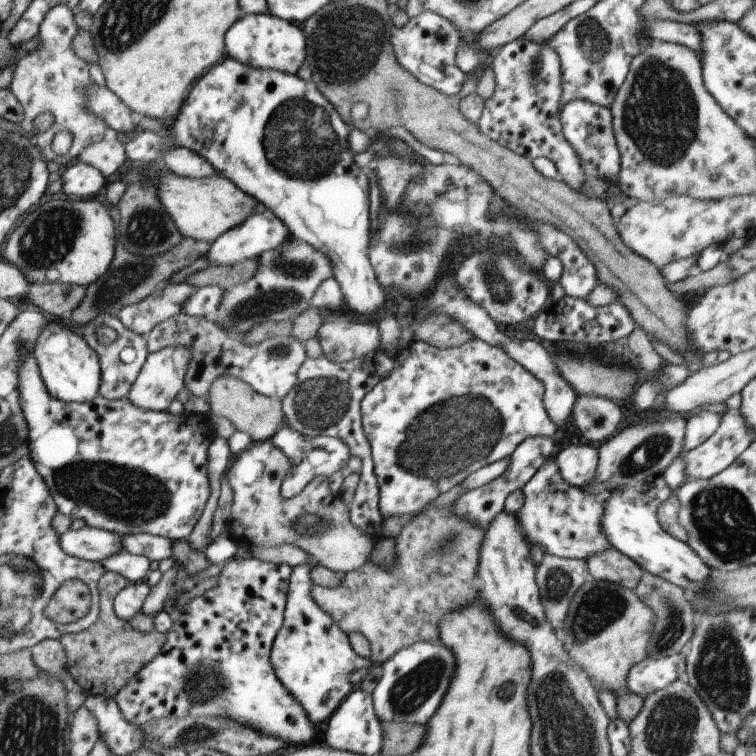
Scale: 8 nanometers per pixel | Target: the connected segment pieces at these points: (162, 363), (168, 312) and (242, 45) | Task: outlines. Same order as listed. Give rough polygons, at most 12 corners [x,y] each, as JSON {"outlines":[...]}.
{"outlines":[[[186,346],[149,353],[128,400],[172,412],[192,362]],[[159,285],[116,316],[128,330],[146,336],[180,314],[195,289]],[[268,14],[244,15],[227,32],[228,56],[296,76],[306,34]]]}

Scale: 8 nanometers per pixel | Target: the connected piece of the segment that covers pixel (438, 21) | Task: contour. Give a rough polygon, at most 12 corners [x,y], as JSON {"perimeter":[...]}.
{"perimeter":[[436,12],[409,18],[391,41],[398,64],[450,96],[467,74],[462,39]]}

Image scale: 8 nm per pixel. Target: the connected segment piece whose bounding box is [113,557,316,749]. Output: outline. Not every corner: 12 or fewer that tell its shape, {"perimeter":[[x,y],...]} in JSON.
{"perimeter":[[232,558],[113,697],[316,743],[270,662],[292,568]]}

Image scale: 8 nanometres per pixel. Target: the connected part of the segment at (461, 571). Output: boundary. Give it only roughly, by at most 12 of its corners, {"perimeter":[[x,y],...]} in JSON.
{"perimeter":[[428,508],[392,568],[362,565],[310,596],[372,663],[438,642],[466,608],[486,531]]}

